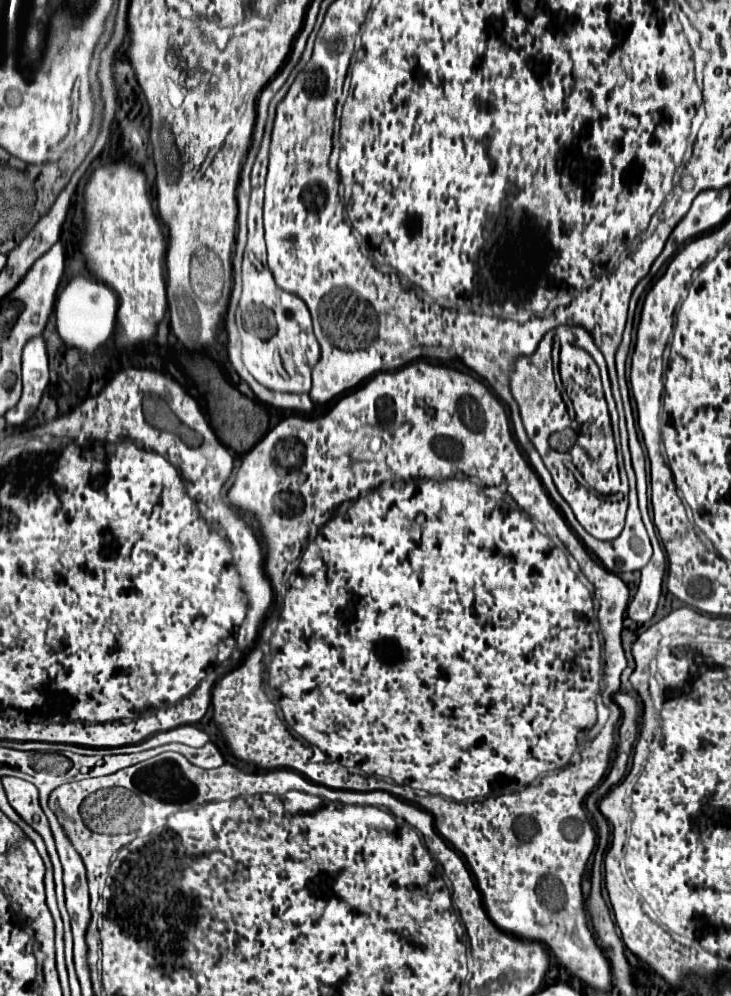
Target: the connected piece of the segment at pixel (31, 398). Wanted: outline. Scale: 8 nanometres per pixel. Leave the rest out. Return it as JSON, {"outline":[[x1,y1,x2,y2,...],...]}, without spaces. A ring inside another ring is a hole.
{"outline":[[37,336,25,346,22,352,22,394,15,412,9,410,4,415,7,425,17,427,23,425,29,414,37,410,43,390,49,384,49,364,43,336]]}

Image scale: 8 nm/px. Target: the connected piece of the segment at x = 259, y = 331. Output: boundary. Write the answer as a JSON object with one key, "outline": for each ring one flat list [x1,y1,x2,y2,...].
{"outline":[[247,253,242,262,242,281,235,319,243,340,243,362,247,370,269,390,309,392,311,370,319,360,319,344,313,336,309,310,297,296,281,292,269,269,259,272]]}

